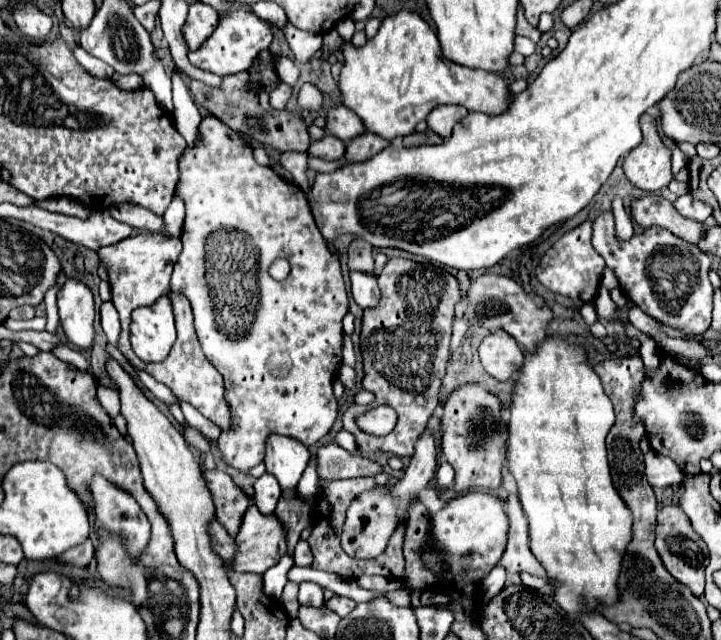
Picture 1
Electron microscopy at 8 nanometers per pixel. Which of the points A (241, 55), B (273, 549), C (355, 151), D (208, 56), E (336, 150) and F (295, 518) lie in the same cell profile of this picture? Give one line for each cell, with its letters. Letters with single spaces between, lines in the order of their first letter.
A D
B
C
E
F

